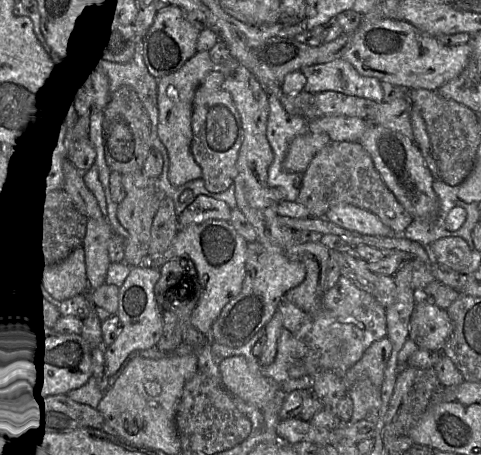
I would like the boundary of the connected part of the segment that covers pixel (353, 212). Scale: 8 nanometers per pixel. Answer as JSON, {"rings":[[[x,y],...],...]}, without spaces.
{"rings":[[[340,204],[330,208],[323,218],[344,229],[363,235],[395,236],[394,231],[383,224],[375,214],[349,204]]]}

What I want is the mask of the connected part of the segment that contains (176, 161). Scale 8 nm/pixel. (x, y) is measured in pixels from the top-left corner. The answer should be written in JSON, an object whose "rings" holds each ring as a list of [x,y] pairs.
{"rings":[[[197,52],[179,70],[157,81],[157,132],[160,141],[168,152],[168,179],[174,187],[202,177],[202,169],[195,161],[191,152],[191,120],[195,91],[205,77],[215,70],[209,52]]]}

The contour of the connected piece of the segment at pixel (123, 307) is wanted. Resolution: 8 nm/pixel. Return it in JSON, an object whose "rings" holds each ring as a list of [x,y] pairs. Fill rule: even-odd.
{"rings":[[[144,264],[132,267],[119,288],[118,308],[115,314],[119,320],[119,333],[114,342],[104,348],[104,366],[107,377],[115,374],[131,353],[156,347],[161,338],[164,327],[163,313],[155,297],[155,285],[159,278],[160,269]]]}

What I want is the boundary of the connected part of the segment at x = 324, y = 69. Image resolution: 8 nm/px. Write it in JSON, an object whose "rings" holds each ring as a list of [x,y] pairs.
{"rings":[[[342,58],[304,67],[300,72],[306,77],[304,92],[317,94],[334,91],[369,99],[376,103],[383,102],[384,91],[381,81],[360,75],[349,62]]]}

